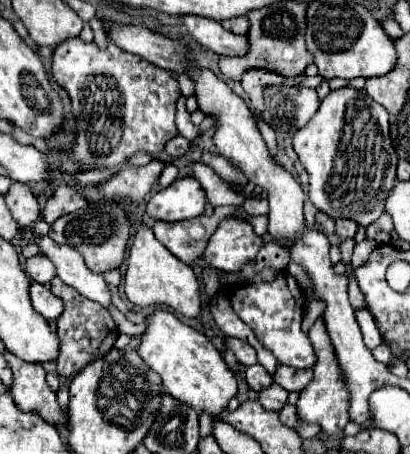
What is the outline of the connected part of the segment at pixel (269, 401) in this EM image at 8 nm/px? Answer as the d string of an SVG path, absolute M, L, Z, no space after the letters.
M273 382L269 388L265 388L265 390L259 392L259 404L261 404L265 410L279 412L279 410L287 404L287 390Z

